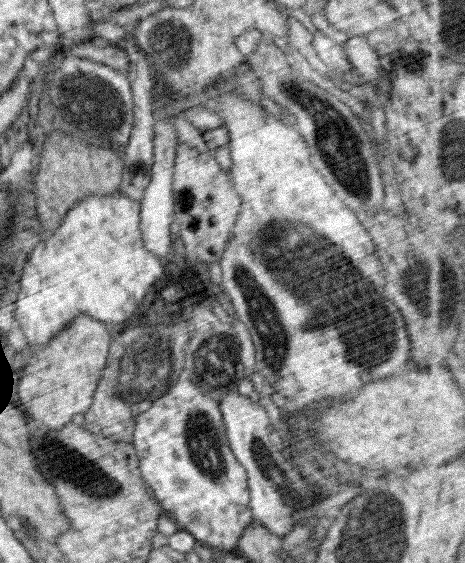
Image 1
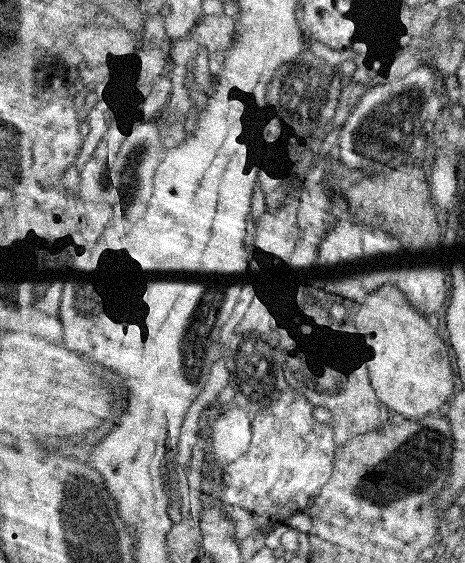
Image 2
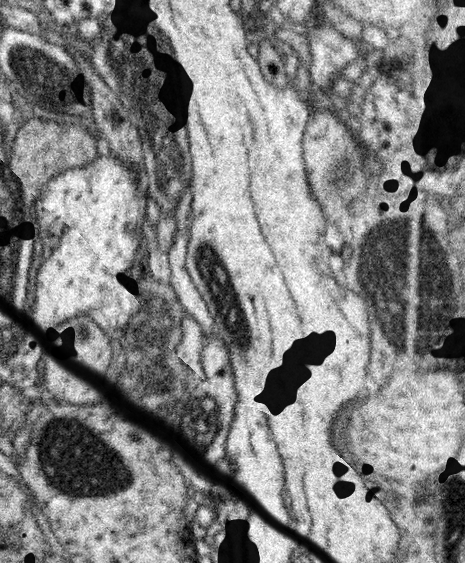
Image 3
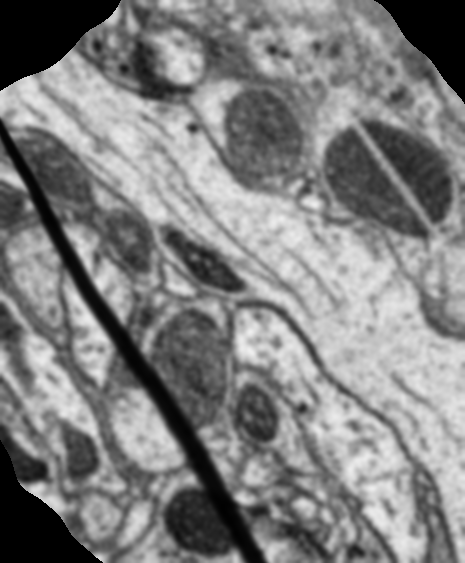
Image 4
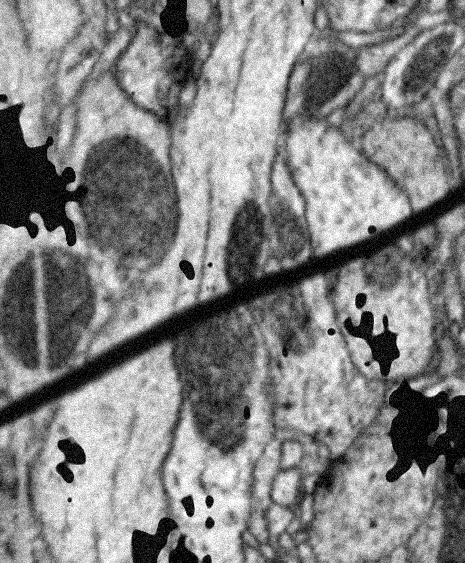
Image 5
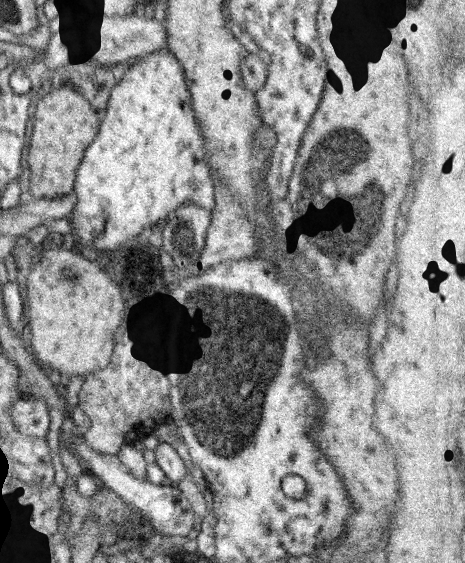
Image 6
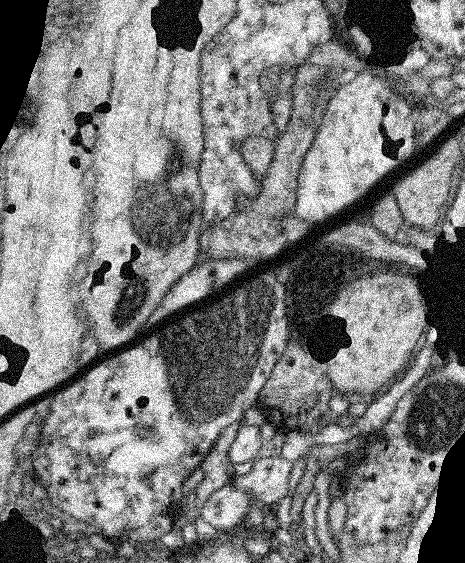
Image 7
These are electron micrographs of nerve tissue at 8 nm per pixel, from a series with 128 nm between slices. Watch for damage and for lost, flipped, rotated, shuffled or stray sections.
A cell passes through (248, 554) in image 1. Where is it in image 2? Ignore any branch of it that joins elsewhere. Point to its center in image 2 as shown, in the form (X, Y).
(182, 549)

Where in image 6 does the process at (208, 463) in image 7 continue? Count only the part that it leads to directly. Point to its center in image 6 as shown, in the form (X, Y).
(193, 494)

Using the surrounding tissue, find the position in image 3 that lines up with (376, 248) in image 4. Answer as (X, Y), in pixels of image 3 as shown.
(354, 339)

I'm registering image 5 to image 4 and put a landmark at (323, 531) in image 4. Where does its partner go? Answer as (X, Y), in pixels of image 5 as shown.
(285, 534)

